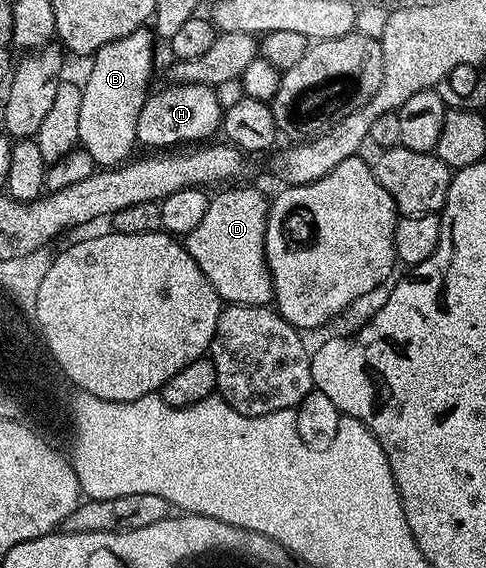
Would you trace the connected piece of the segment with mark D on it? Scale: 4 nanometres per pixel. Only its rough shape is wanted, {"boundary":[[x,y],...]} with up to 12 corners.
{"boundary":[[220,189],[185,235],[224,303],[275,297],[269,198]]}

